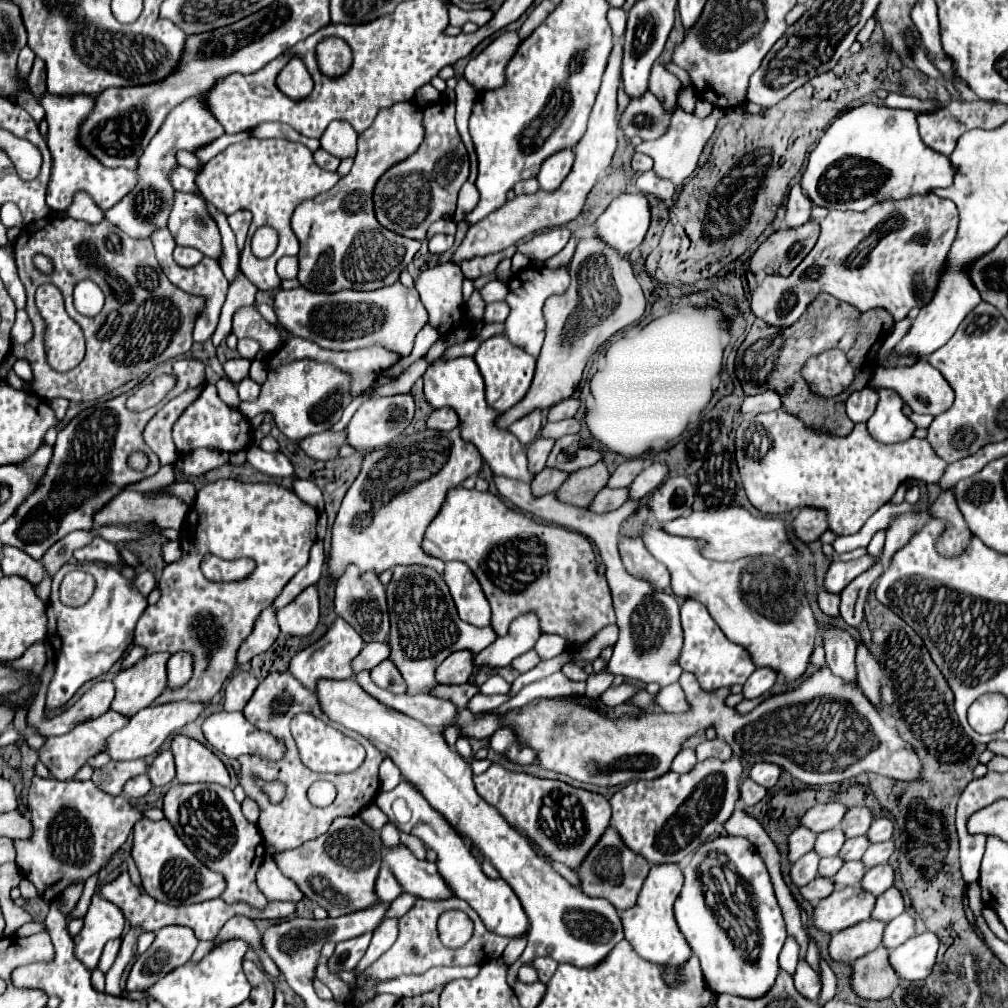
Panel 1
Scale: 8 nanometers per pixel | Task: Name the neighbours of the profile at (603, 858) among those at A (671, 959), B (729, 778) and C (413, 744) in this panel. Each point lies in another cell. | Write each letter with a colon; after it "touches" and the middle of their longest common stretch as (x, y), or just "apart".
A: touches (639, 890)
B: touches (628, 846)
C: touches (599, 897)

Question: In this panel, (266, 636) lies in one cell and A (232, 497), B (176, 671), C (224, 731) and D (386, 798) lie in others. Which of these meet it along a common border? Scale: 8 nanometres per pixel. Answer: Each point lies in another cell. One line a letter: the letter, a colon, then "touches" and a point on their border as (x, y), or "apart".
A: touches (248, 634)
B: apart
C: apart
D: apart

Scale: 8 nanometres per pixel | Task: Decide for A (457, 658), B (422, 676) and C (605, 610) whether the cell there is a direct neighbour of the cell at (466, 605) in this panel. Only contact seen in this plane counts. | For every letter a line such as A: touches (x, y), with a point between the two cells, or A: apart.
A: apart
B: touches (456, 606)
C: touches (478, 583)

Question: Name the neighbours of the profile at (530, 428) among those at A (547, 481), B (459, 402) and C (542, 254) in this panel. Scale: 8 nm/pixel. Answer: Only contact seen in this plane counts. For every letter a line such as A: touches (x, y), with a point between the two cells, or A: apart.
A: apart
B: touches (516, 438)
C: apart

